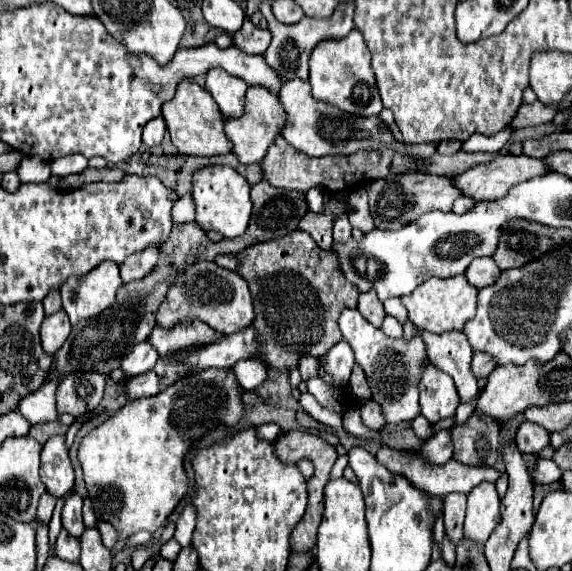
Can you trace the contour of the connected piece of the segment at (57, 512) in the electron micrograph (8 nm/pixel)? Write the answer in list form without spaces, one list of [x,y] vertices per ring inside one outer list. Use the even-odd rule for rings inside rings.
[[[71,489],[64,497],[58,499],[56,501],[56,506],[53,511],[52,519],[49,523],[49,539],[50,539],[50,555],[55,555],[54,551],[54,545],[56,542],[56,539],[58,537],[58,533],[60,532],[62,528],[61,524],[61,511],[64,506],[64,502],[70,495],[73,495],[75,493],[75,489]]]

